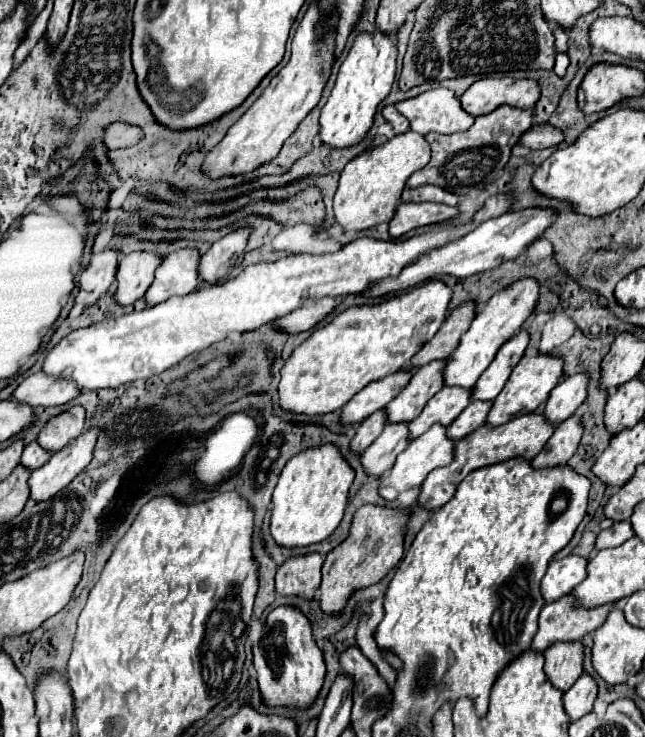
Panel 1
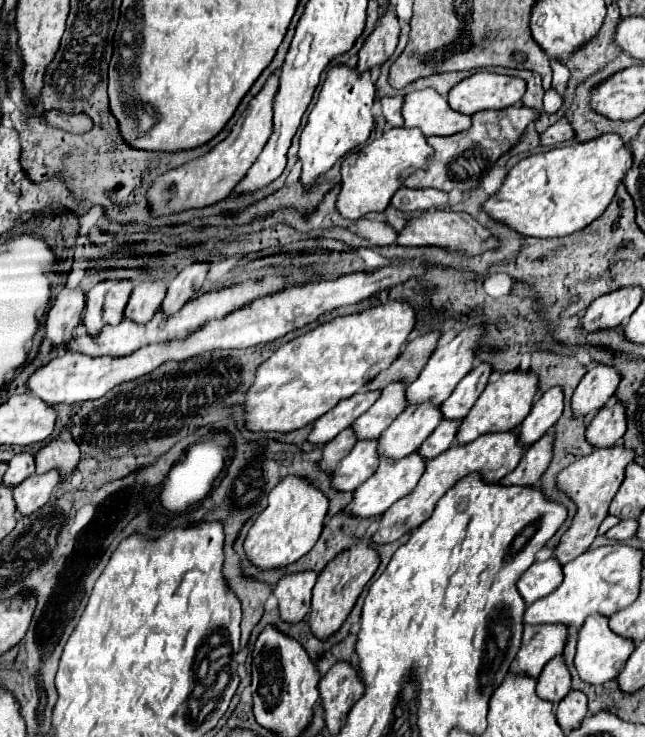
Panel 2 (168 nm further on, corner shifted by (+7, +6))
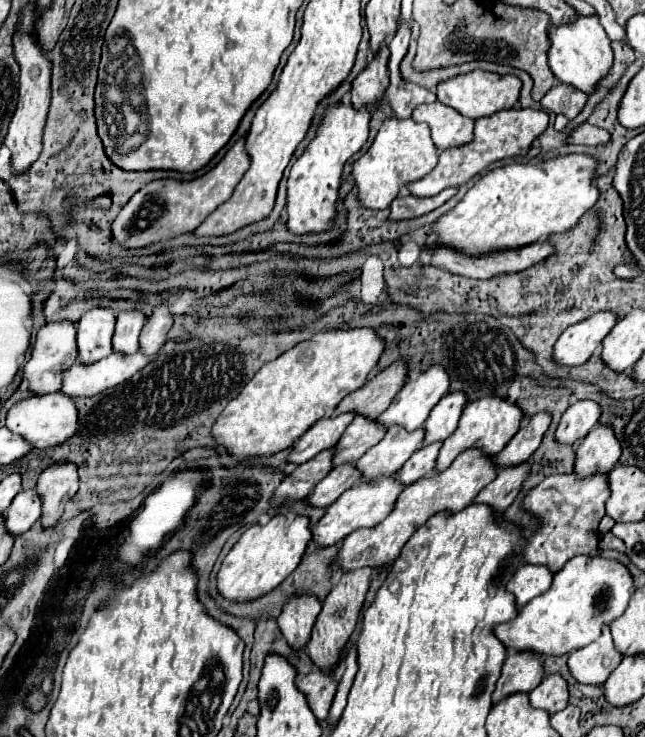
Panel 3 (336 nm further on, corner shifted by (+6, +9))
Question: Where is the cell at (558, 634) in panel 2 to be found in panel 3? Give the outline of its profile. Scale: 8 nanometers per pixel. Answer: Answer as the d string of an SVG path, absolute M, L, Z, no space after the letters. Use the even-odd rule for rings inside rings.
M515 652L507 654L501 678L497 680L493 692L493 704L517 692L531 692L543 680L541 656L533 652Z

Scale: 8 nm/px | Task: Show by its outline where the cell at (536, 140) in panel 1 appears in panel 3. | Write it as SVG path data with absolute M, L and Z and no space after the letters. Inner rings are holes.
M581 124L569 138L571 144L585 144L585 146L607 144L609 140L611 140L611 134L607 130L591 126L591 124Z

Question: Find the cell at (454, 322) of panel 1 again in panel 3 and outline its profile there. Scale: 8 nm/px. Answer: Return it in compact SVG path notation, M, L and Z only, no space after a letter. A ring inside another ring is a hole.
M389 366L389 370L377 372L361 390L355 390L349 394L349 398L343 398L337 410L333 410L333 416L339 416L343 412L355 412L357 416L365 416L367 420L375 420L377 414L387 410L389 402L397 396L397 390L405 384L405 372L401 366Z

